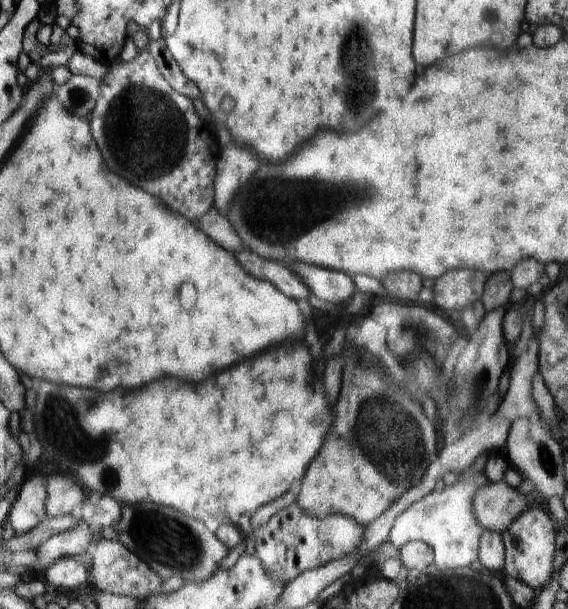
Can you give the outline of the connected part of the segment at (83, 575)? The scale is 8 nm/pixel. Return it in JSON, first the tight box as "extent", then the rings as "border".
{"extent":[40,557,90,591],"border":[[[64,557],[50,565],[40,575],[50,584],[51,589],[62,591],[66,588],[82,588],[90,584],[90,573],[72,557]]]}

